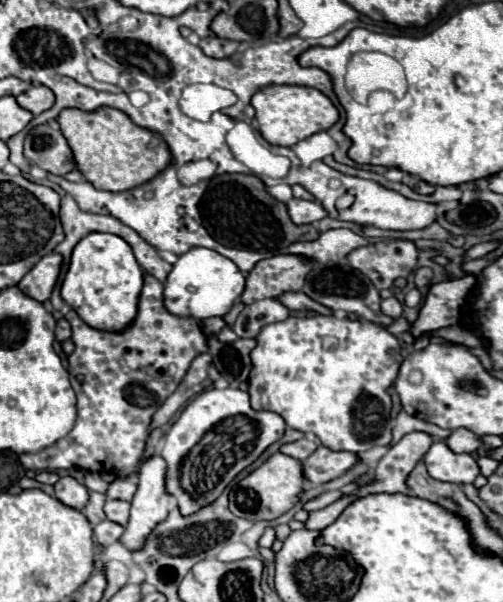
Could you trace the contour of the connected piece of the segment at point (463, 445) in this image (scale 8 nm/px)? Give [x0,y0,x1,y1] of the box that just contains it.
[446,427,482,453]

